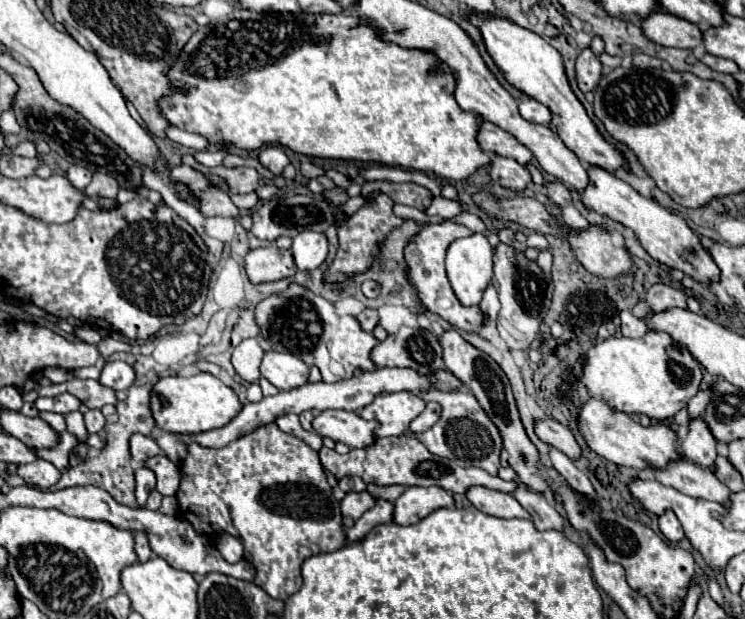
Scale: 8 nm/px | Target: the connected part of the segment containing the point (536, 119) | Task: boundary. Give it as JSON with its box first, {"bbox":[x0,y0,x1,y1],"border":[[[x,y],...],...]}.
{"bbox":[519,99,549,125],"border":[[[535,99],[529,101],[521,101],[519,103],[519,113],[525,121],[531,123],[539,123],[539,125],[547,125],[549,123],[549,109],[541,103],[537,103]]]}

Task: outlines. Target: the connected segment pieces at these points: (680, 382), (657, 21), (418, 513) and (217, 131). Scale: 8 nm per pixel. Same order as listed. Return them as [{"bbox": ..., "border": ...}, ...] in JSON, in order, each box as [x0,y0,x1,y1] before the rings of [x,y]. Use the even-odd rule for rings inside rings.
[{"bbox":[581,331,701,419],"border":[[[647,331],[639,339],[613,335],[593,345],[581,363],[581,381],[593,397],[599,397],[611,411],[627,415],[641,413],[649,419],[673,417],[699,391],[701,365],[687,353],[671,347],[671,339],[659,331]]]},{"bbox":[639,11,701,49],"border":[[[651,11],[639,21],[639,27],[647,39],[663,47],[693,49],[701,45],[699,27],[685,23],[685,19],[673,19],[673,15],[665,15],[663,11]]]},{"bbox":[393,487,453,525],"border":[[[407,487],[393,503],[393,523],[413,525],[441,507],[453,507],[453,495],[441,487]]]},{"bbox":[157,9,491,181],"border":[[[235,9],[225,17],[225,21],[199,27],[191,35],[191,39],[187,41],[187,45],[183,47],[183,51],[179,53],[179,57],[173,61],[173,65],[167,71],[167,79],[175,91],[171,95],[161,97],[157,107],[169,125],[189,131],[189,133],[197,133],[197,135],[205,137],[211,145],[221,143],[221,145],[235,145],[245,151],[255,151],[267,143],[275,143],[275,139],[277,139],[279,145],[289,147],[291,151],[295,151],[299,155],[307,155],[307,157],[383,163],[387,167],[399,165],[399,167],[415,169],[415,171],[423,171],[423,173],[435,173],[437,177],[443,177],[443,179],[453,179],[453,181],[467,179],[479,167],[487,167],[491,163],[491,155],[483,153],[481,147],[477,147],[477,139],[475,139],[477,123],[481,121],[481,117],[461,111],[461,107],[457,107],[453,93],[447,93],[447,91],[453,91],[453,75],[445,75],[445,73],[429,75],[429,63],[433,63],[433,59],[429,59],[429,55],[421,55],[421,51],[405,51],[403,47],[397,47],[395,43],[385,43],[385,41],[377,39],[377,31],[373,31],[373,27],[365,27],[363,23],[357,23],[357,15],[349,15],[349,13],[339,13],[339,15],[269,13],[269,15],[261,15],[255,11]]]}]

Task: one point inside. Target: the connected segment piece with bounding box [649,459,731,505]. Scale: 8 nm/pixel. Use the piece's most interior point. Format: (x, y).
(687, 477)

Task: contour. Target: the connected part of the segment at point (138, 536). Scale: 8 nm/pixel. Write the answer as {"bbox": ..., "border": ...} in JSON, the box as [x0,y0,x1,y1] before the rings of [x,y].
{"bbox":[135,531,151,561],"border":[[[141,531],[135,533],[135,553],[137,553],[137,559],[139,561],[147,561],[149,555],[151,555],[151,547],[147,543],[147,537]]]}

